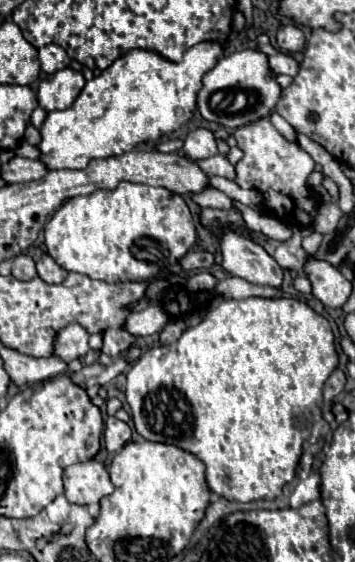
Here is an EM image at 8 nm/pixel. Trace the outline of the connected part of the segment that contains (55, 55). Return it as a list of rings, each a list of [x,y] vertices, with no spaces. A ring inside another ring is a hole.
[[[46,44],[44,48],[37,48],[37,50],[40,66],[46,74],[58,72],[58,68],[70,66],[70,58],[68,58],[66,50],[60,48],[58,44]]]

